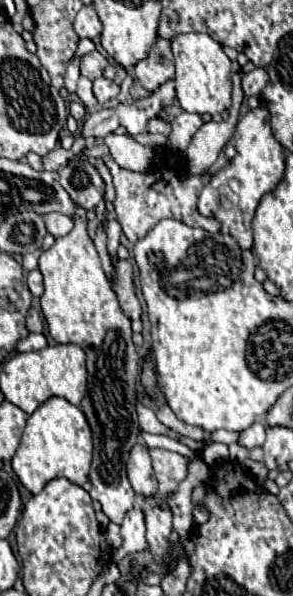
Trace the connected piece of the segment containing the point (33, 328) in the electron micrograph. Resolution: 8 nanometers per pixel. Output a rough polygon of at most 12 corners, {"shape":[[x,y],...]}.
{"shape":[[28,310],[26,328],[42,332],[42,318],[38,310]]}

